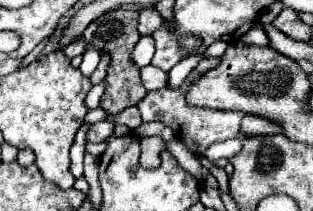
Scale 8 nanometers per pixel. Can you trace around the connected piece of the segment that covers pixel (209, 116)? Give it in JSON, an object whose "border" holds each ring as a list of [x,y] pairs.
{"border":[[[203,58],[199,62],[199,66],[189,74],[189,78],[179,86],[179,88],[163,88],[157,92],[149,92],[139,104],[137,108],[141,110],[143,122],[153,122],[159,120],[167,126],[171,126],[175,132],[179,132],[181,142],[195,154],[203,154],[209,144],[217,142],[217,140],[227,140],[227,138],[237,138],[239,136],[239,128],[241,128],[241,120],[243,120],[243,112],[221,112],[221,110],[209,110],[209,108],[197,108],[185,102],[185,94],[189,90],[189,84],[197,82],[205,72],[209,72],[211,68],[215,68],[221,62],[221,58]]]}

